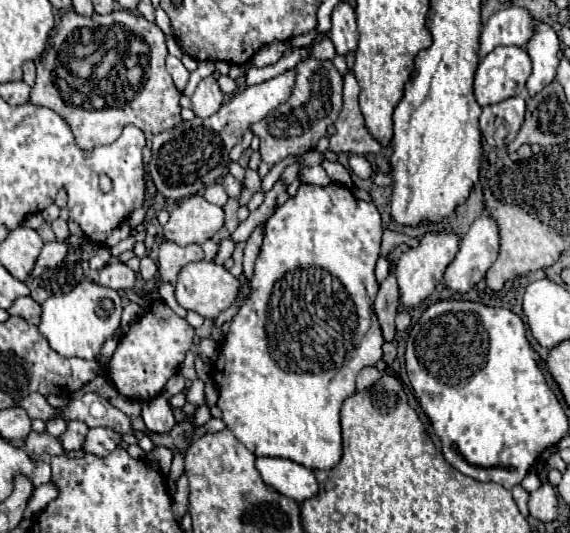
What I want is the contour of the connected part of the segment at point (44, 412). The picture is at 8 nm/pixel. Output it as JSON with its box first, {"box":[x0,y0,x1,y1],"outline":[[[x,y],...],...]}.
{"box":[17,392,61,422],"outline":[[[37,392],[31,394],[31,396],[27,396],[27,398],[19,398],[17,404],[27,410],[29,418],[39,418],[39,420],[43,420],[43,422],[51,420],[51,418],[57,416],[59,410],[61,410],[61,408],[49,406],[47,400],[45,400],[45,396],[41,396],[41,394],[37,394]]]}

